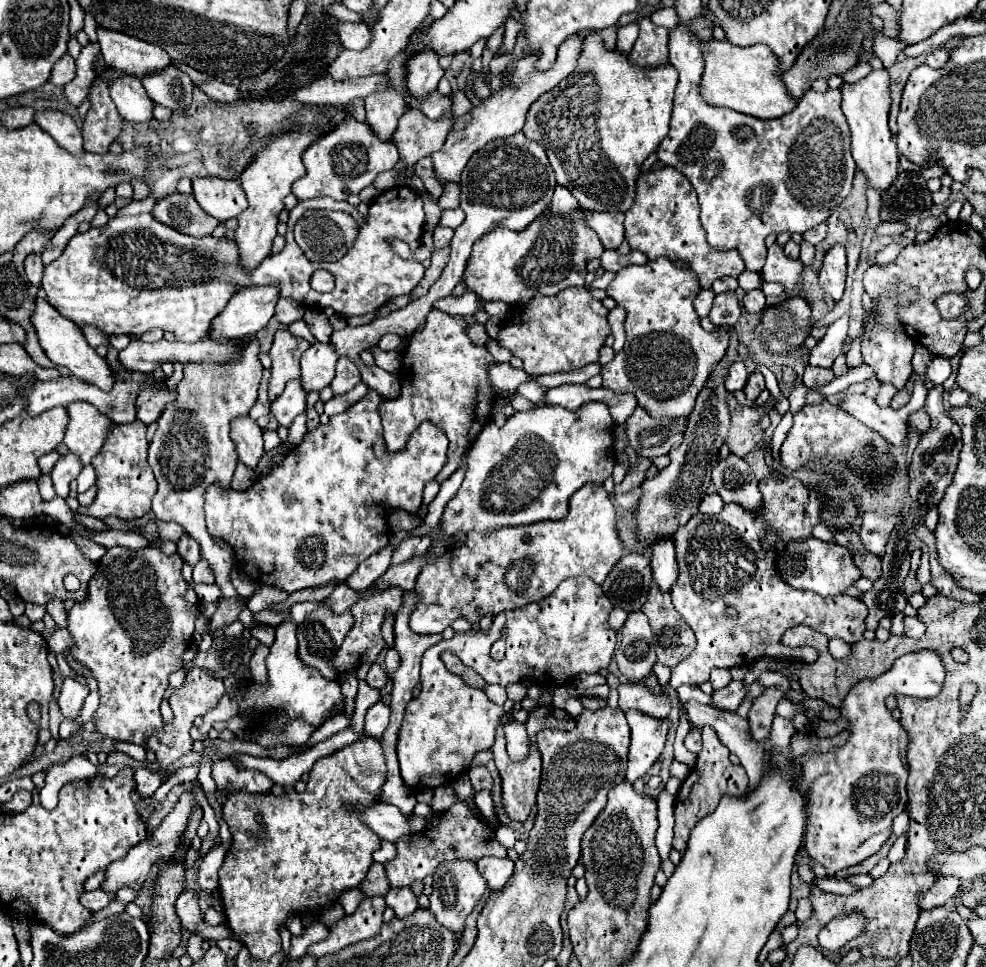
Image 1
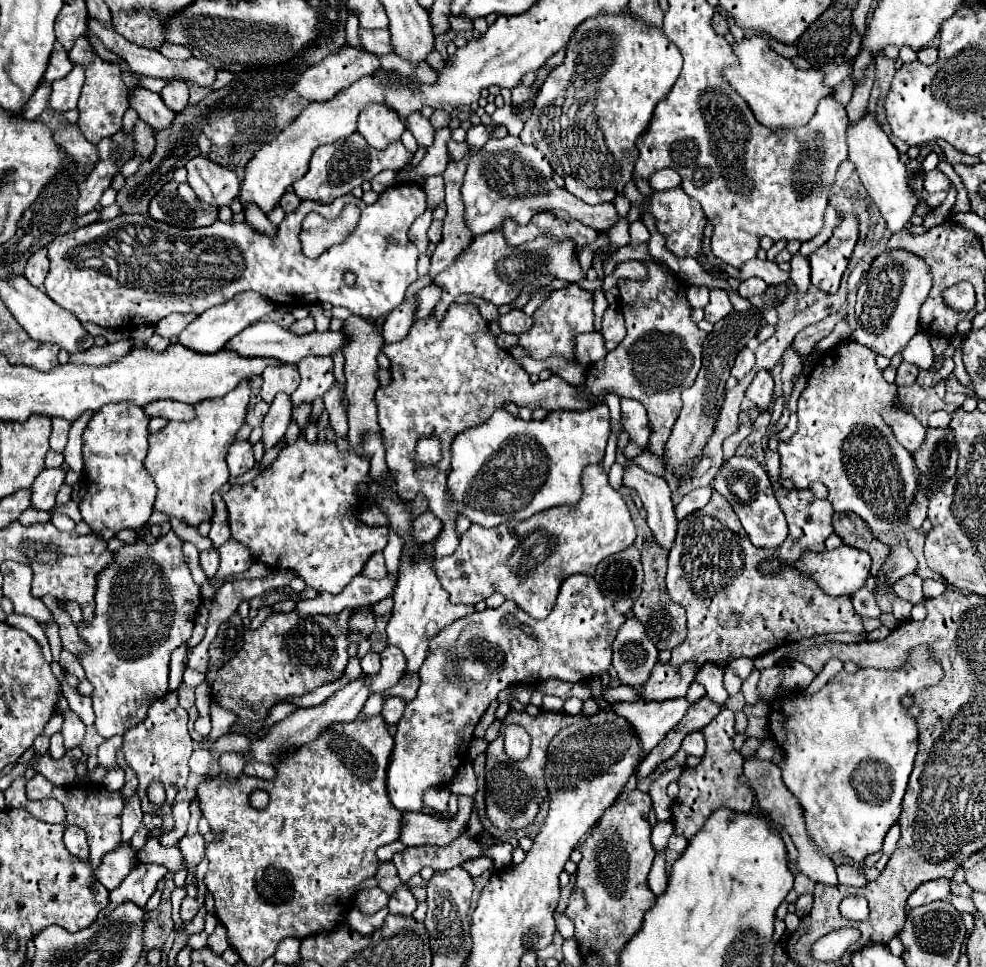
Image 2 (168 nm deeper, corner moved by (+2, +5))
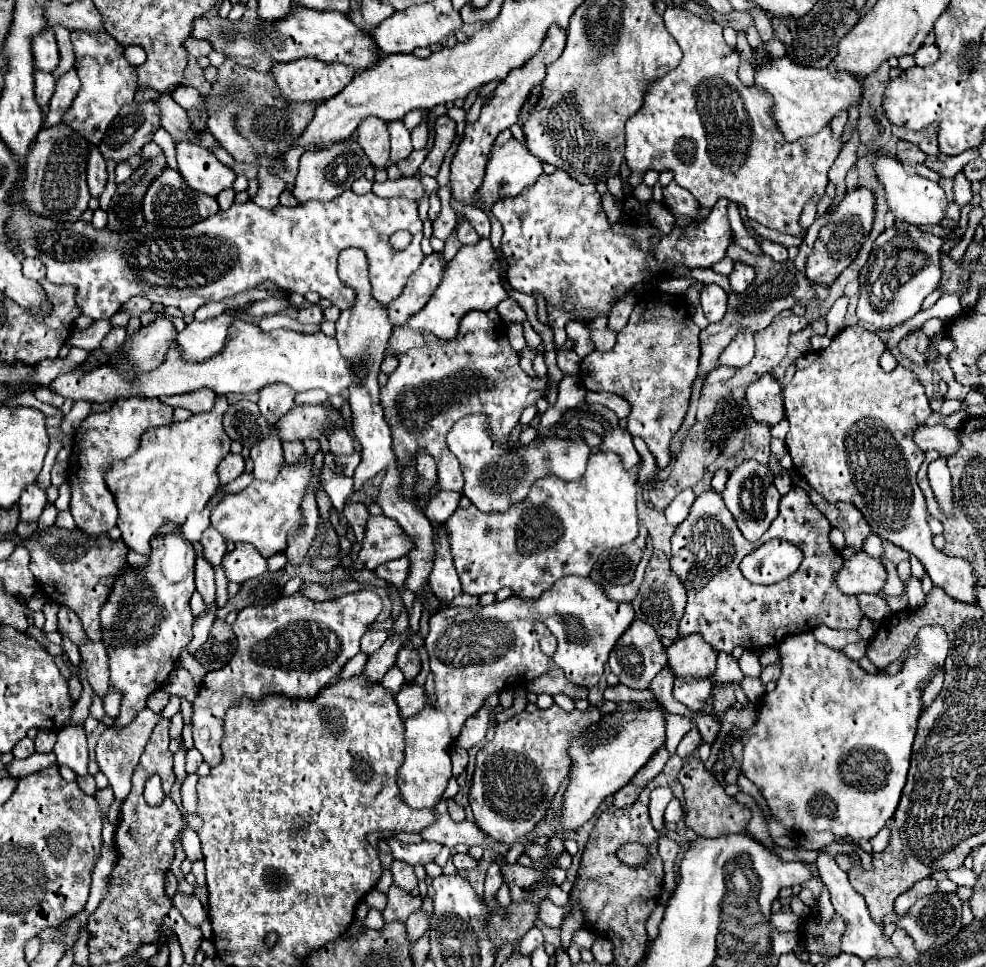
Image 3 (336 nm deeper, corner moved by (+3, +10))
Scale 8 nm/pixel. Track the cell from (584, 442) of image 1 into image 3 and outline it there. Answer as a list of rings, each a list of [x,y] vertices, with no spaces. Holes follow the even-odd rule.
[[[469,414],[461,418],[447,434],[447,446],[461,462],[465,496],[481,512],[507,512],[511,506],[527,498],[531,486],[539,478],[557,476],[565,482],[581,480],[591,454],[583,434],[575,440],[559,438],[557,434],[537,436],[529,446],[523,446],[521,442],[517,442],[517,446],[509,446],[509,442],[499,444],[489,430],[489,418],[485,414]]]

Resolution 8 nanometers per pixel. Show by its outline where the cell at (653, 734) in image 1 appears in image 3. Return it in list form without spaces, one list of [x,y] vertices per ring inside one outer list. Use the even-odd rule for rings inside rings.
[[[699,678],[693,682],[685,682],[685,680],[677,680],[675,688],[673,688],[673,696],[675,700],[679,700],[681,704],[685,704],[689,710],[699,712],[701,706],[705,704],[705,700],[709,698],[713,686],[709,682],[709,678]]]

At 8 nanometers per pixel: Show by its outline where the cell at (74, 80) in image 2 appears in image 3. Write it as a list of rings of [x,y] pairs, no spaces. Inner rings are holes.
[[[71,68],[69,72],[65,72],[61,78],[57,78],[57,84],[55,84],[55,94],[49,102],[49,114],[45,118],[45,124],[47,126],[55,126],[61,122],[65,110],[71,106],[71,102],[75,100],[77,92],[81,88],[81,82],[79,82],[79,76],[75,72],[75,68]]]

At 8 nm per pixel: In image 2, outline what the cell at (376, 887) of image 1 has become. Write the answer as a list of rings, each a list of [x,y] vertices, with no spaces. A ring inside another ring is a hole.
[[[392,861],[380,863],[378,873],[376,873],[376,879],[378,879],[380,889],[384,889],[388,895],[392,895],[400,885],[404,885],[404,883],[398,879],[398,871],[396,871],[396,867],[394,867]]]

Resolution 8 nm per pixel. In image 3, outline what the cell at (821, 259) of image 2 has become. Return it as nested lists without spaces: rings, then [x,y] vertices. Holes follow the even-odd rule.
[[[851,190],[843,196],[835,212],[831,214],[831,220],[825,228],[821,228],[819,238],[813,246],[811,256],[807,258],[805,274],[813,284],[833,284],[837,276],[855,260],[861,244],[865,242],[869,230],[873,224],[873,194],[869,190]]]

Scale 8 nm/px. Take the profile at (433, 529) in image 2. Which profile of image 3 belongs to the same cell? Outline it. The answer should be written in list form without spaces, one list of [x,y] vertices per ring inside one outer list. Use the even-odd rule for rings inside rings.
[[[437,492],[435,496],[431,496],[431,500],[427,502],[425,506],[425,516],[431,520],[431,522],[447,522],[447,518],[457,510],[457,504],[459,504],[459,494],[453,494],[453,492]]]

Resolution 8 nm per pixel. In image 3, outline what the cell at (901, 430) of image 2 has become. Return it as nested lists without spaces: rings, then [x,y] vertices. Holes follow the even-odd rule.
[[[919,426],[913,432],[913,442],[923,450],[939,450],[941,456],[949,456],[955,454],[955,450],[959,450],[959,442],[957,442],[957,430],[949,430],[945,426]]]

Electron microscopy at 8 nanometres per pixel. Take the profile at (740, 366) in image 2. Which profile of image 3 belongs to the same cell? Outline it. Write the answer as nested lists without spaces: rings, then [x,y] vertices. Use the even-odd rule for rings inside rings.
[[[745,330],[741,334],[737,334],[737,338],[733,340],[733,344],[729,344],[725,348],[725,352],[721,354],[719,362],[725,366],[733,366],[733,368],[743,368],[751,362],[755,354],[755,342],[753,342],[753,332]]]

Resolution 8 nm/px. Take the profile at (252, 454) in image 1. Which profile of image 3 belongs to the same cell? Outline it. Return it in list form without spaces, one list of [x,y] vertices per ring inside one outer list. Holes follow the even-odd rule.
[[[227,454],[221,464],[219,464],[219,478],[221,478],[221,484],[227,484],[227,482],[233,482],[245,468],[245,458],[241,454]]]

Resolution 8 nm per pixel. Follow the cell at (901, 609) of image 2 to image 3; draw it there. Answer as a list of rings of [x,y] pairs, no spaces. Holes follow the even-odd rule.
[[[871,534],[871,536],[867,538],[863,550],[865,550],[869,556],[881,560],[881,558],[883,558],[883,540],[881,540],[877,534]]]

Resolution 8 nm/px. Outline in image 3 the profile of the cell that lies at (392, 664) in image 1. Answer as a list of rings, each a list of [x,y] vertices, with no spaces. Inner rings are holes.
[[[401,648],[397,652],[397,660],[395,660],[395,666],[403,672],[405,680],[413,680],[419,670],[421,670],[421,658],[417,654],[417,650],[407,650],[407,648]]]

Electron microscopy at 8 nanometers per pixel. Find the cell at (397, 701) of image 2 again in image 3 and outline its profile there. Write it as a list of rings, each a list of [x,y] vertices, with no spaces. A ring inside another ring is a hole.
[[[403,684],[403,688],[395,694],[395,702],[399,706],[399,712],[401,712],[401,718],[409,718],[411,714],[419,712],[427,698],[425,698],[425,692],[421,686],[417,684]]]

